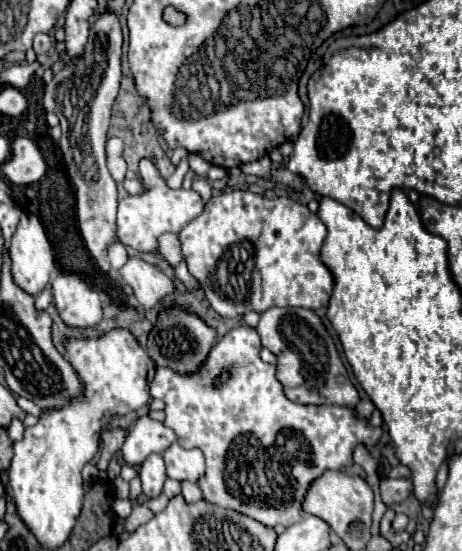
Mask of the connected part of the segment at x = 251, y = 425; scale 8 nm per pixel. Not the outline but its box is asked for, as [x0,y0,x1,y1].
[151,326,381,526]

